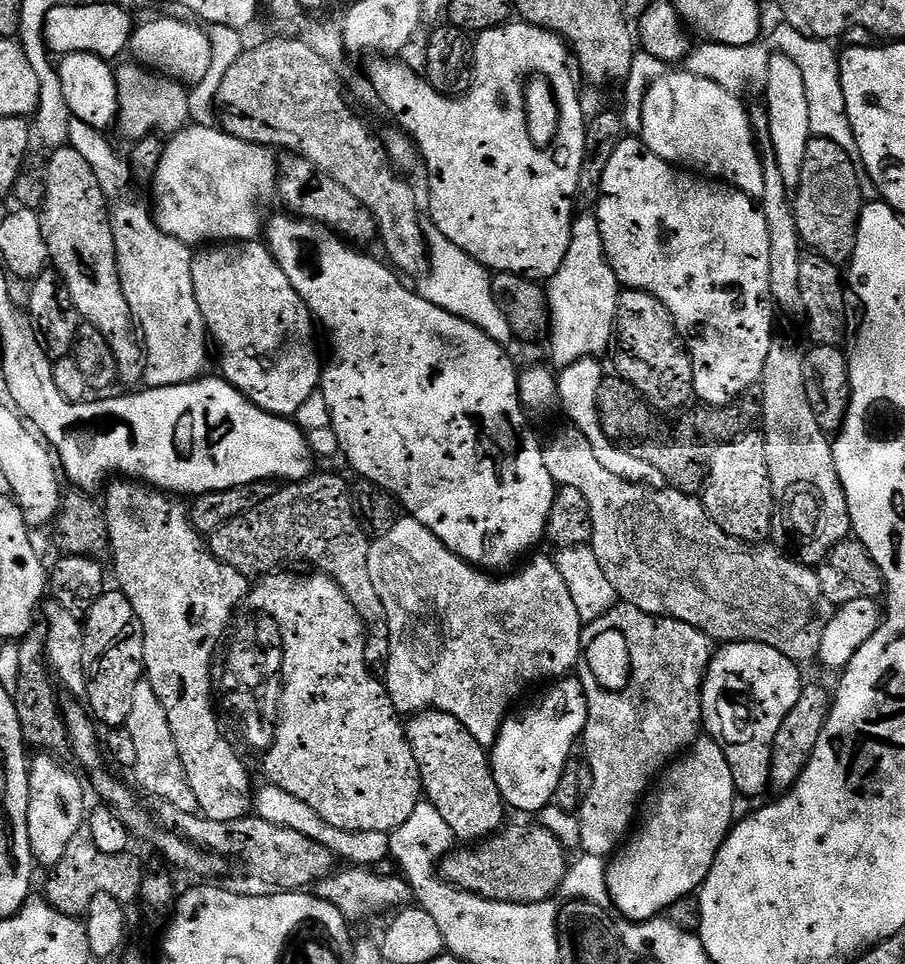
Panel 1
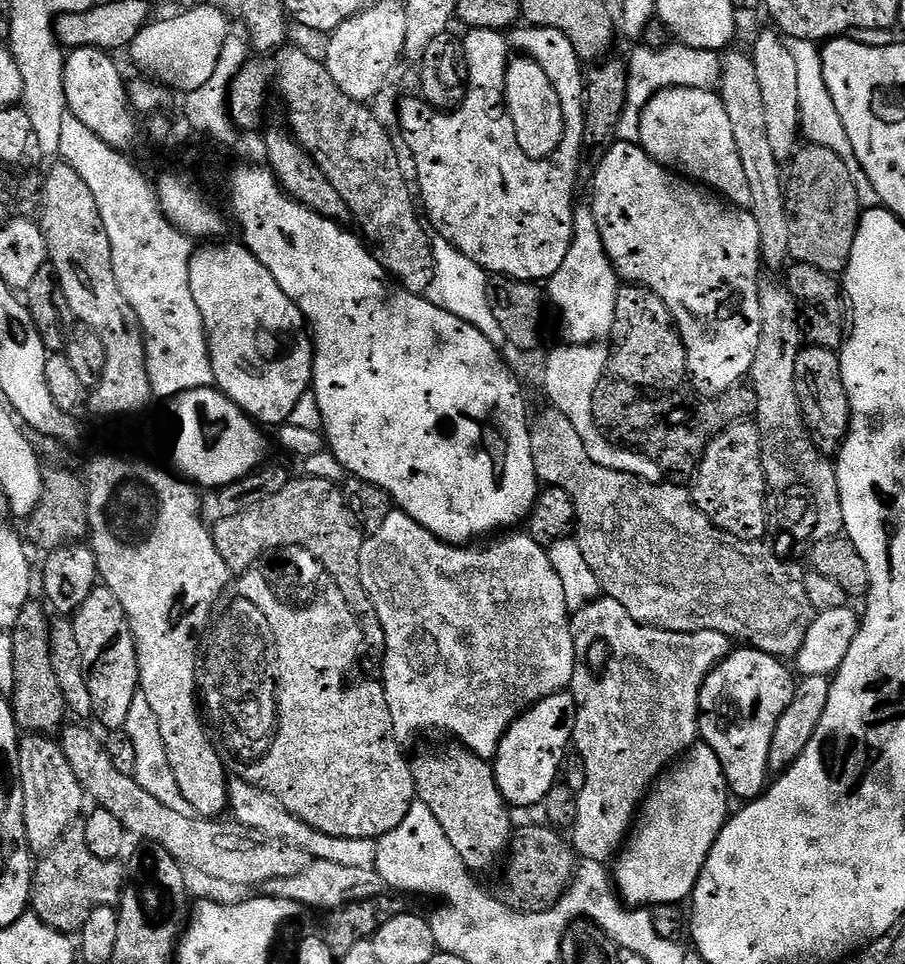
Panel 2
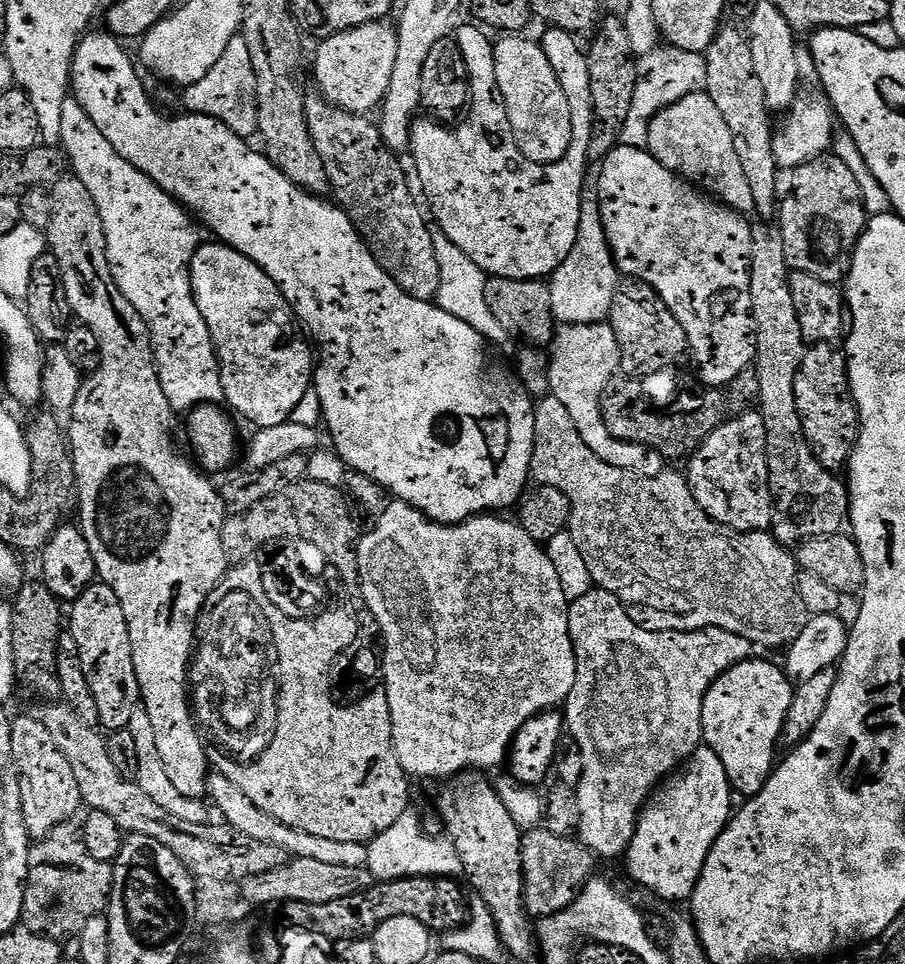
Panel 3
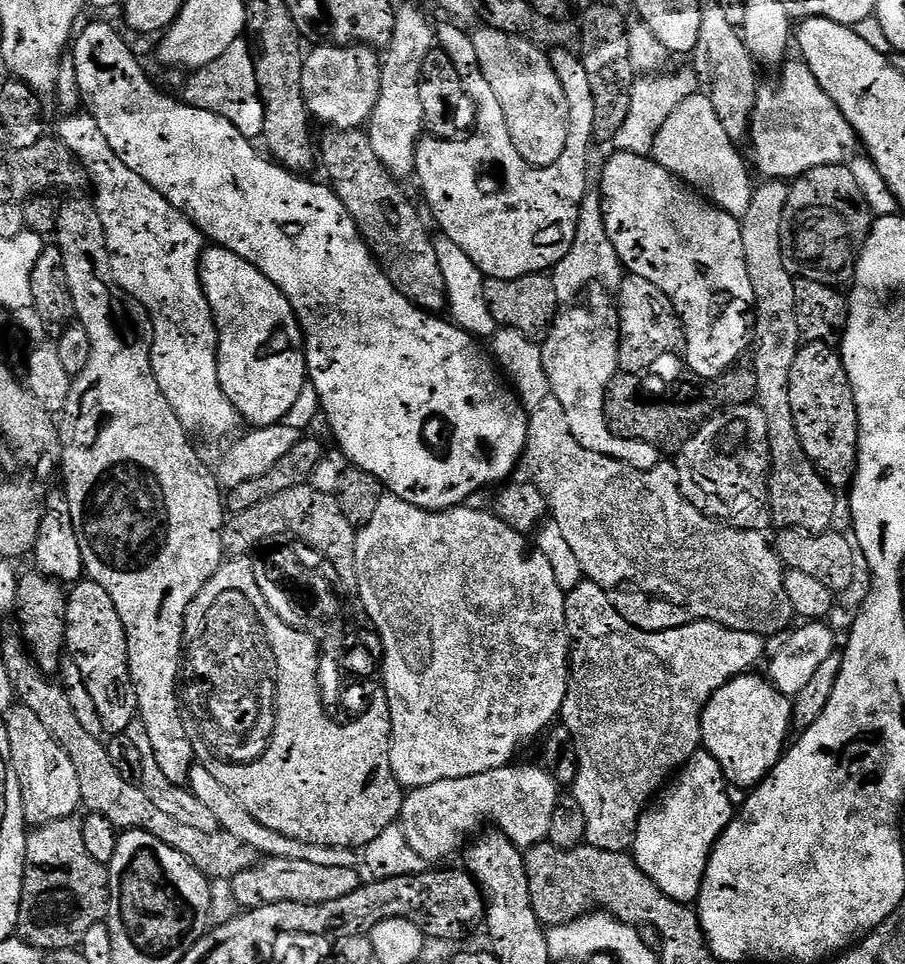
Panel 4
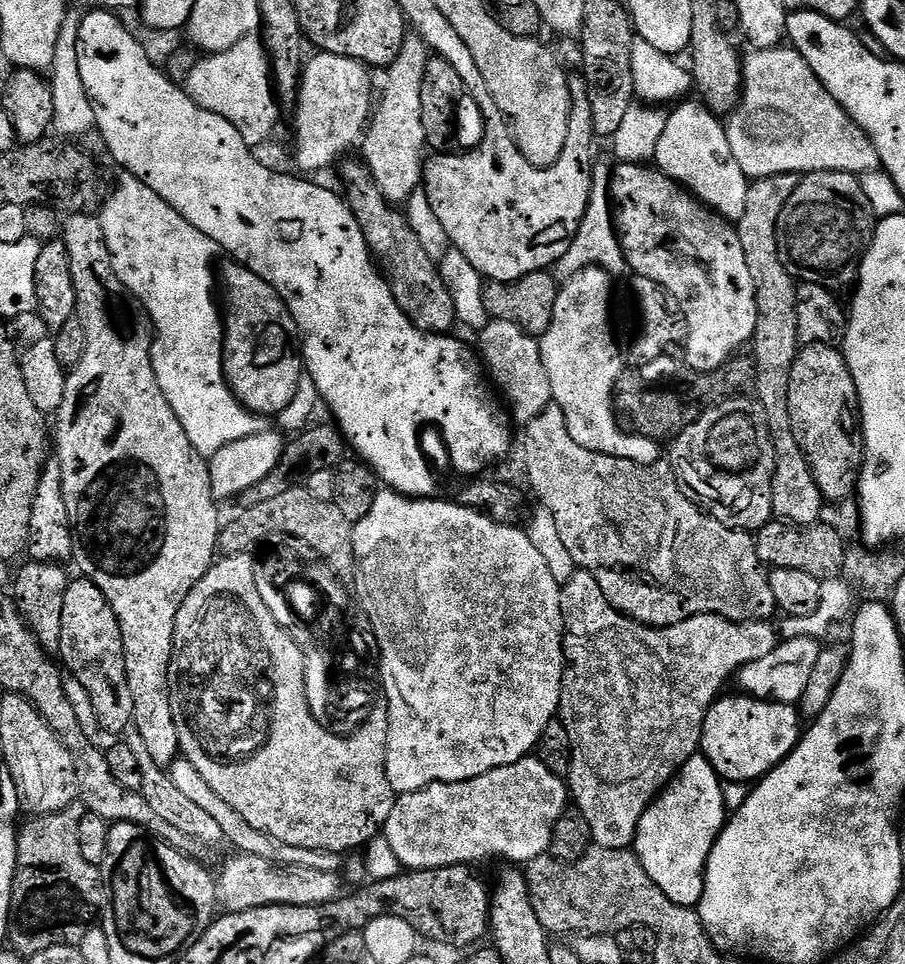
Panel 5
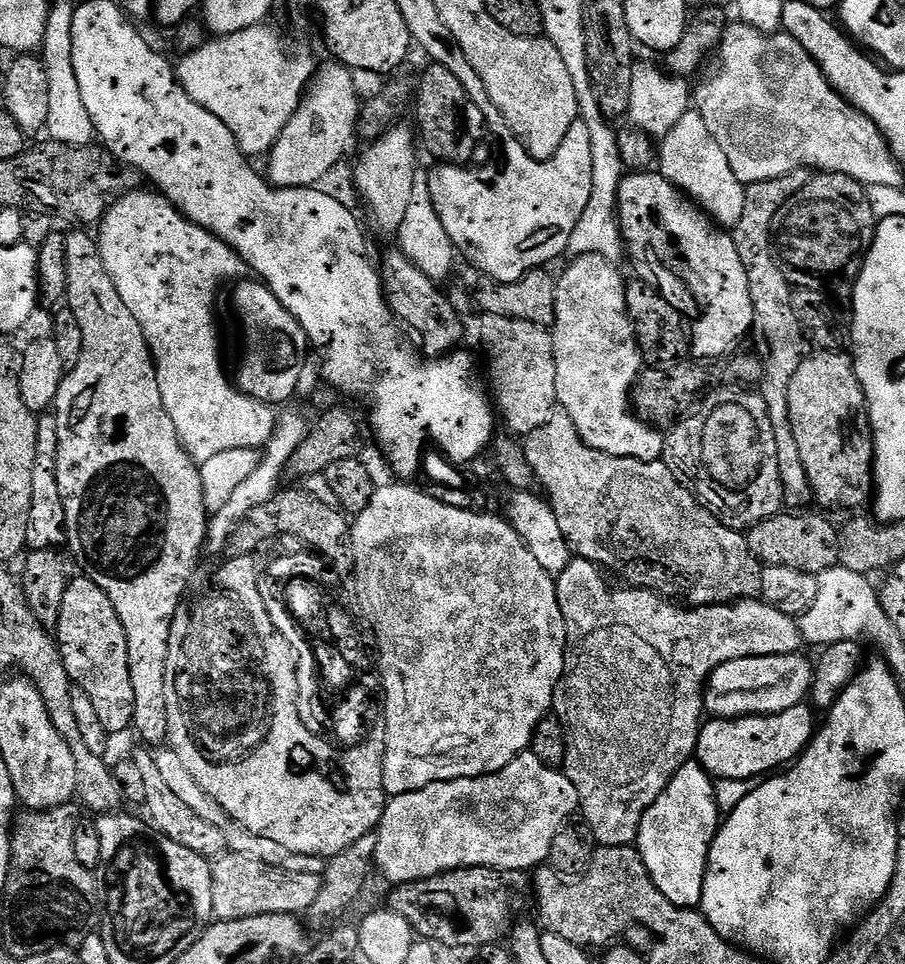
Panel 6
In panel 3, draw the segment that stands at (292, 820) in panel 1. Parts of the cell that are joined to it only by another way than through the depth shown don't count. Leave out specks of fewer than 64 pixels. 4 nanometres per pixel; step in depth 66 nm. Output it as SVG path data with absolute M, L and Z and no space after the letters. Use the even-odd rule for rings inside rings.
M212 770L208 774L207 799L211 807L221 812L223 823L230 825L234 830L246 834L250 838L255 838L257 842L268 842L270 846L278 846L286 850L292 858L314 858L317 862L326 862L330 866L354 866L363 868L367 862L368 844L358 842L333 842L331 838L317 838L315 834L306 834L306 830L298 830L278 822L278 818L270 818L234 782L230 782L218 771ZM212 799L212 800L211 800ZM216 807L216 808L215 808Z

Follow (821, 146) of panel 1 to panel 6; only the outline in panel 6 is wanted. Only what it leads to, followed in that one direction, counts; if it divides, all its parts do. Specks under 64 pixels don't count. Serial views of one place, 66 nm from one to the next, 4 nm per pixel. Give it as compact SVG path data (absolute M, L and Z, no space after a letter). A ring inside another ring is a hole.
M822 172L813 175L812 181L794 198L790 198L778 210L774 225L774 247L780 262L780 268L786 274L789 284L796 288L823 289L824 284L851 285L858 277L868 252L876 237L878 221L874 210L870 210L870 202L865 185L854 178L837 172Z

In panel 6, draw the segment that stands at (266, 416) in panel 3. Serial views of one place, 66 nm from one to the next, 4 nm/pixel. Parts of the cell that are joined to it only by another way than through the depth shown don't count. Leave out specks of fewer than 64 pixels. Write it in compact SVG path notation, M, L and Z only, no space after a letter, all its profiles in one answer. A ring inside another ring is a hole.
M256 278L248 279L241 279L235 285L236 312L240 315L240 328L244 331L244 357L240 360L238 387L241 392L261 400L263 404L284 406L280 404L297 395L302 366L310 359L308 335L294 314L278 302L267 284Z

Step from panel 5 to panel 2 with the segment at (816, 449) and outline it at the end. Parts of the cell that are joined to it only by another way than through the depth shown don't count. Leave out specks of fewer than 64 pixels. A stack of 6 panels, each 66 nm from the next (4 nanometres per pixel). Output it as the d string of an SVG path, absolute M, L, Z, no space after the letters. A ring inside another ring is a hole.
M801 347L796 363L796 389L808 433L825 456L835 457L848 434L848 423L852 417L846 386L842 382L839 355L830 348Z

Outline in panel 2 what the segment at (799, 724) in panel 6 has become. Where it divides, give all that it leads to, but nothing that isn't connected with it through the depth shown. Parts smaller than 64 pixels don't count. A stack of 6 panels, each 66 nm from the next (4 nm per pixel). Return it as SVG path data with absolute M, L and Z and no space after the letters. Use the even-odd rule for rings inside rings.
M737 647L713 668L700 691L699 739L709 744L722 762L729 793L750 801L766 791L770 780L768 755L774 726L782 710L790 706L797 681L783 659L759 652L756 648Z

